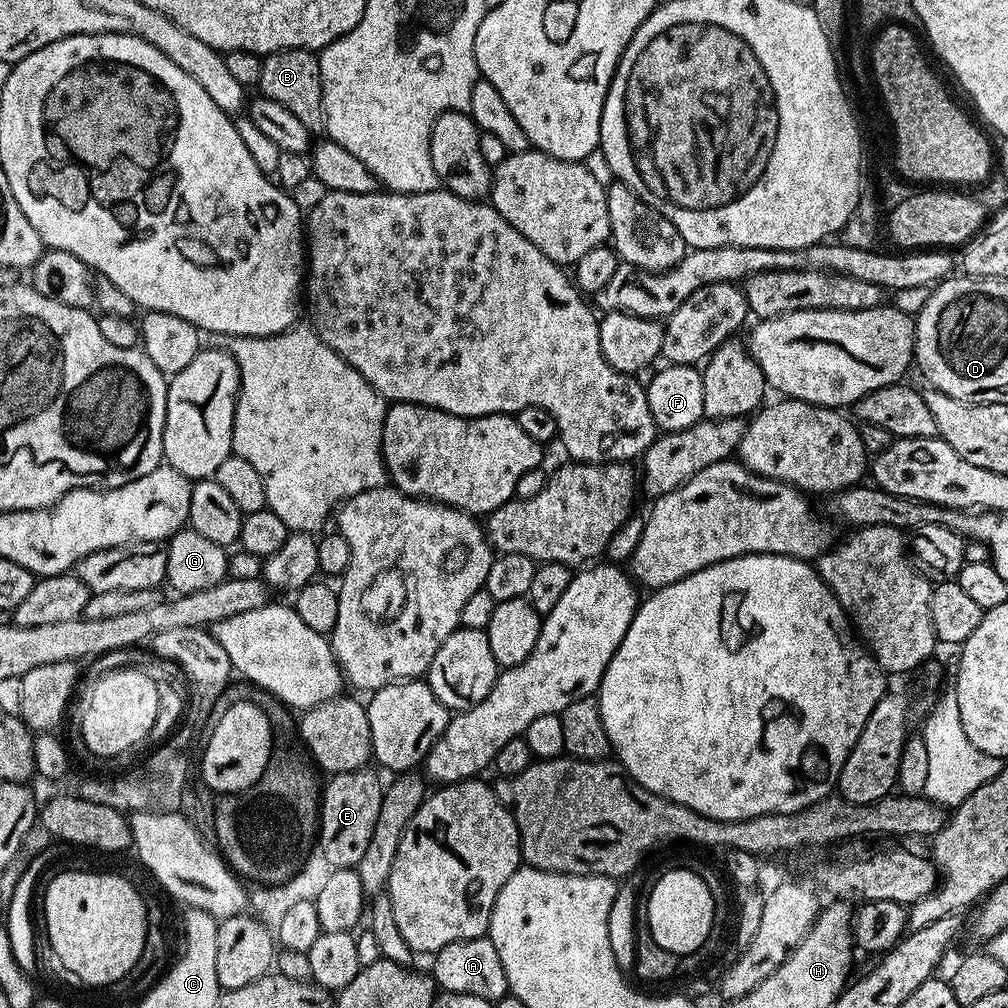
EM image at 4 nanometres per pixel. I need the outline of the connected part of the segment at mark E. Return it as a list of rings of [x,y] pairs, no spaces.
[[[372,770],[338,772],[323,785],[318,825],[318,852],[324,855],[329,869],[355,868],[370,846],[370,834],[374,834],[374,822],[378,822],[378,810],[382,806],[384,788]]]

